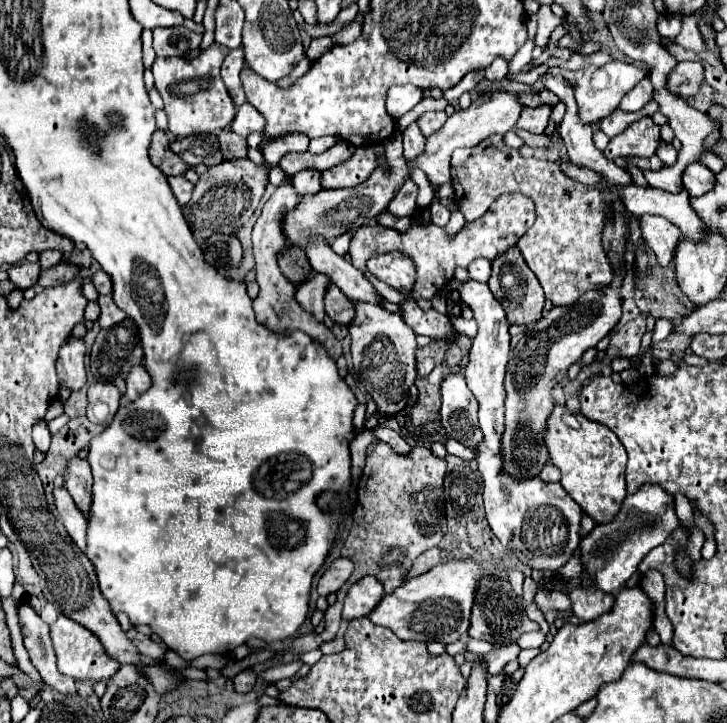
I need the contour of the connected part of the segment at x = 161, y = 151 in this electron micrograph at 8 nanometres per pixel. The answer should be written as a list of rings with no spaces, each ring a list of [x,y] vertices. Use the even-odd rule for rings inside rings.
[[[156,130],[152,136],[152,146],[150,146],[150,160],[156,168],[160,168],[166,176],[172,174],[184,174],[188,170],[188,166],[170,150],[168,146],[168,138],[162,130]]]

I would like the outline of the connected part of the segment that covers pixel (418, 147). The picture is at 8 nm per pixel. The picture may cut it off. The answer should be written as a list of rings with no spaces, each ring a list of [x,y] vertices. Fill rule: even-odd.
[[[412,122],[404,132],[404,156],[408,162],[412,162],[416,156],[420,156],[424,152],[424,144],[426,144],[426,138],[422,136],[422,132],[418,130],[416,122]]]

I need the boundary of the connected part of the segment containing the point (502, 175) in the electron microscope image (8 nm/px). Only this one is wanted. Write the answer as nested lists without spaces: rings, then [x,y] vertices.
[[[494,134],[472,148],[458,148],[452,154],[454,200],[466,222],[480,218],[492,200],[504,192],[522,192],[536,204],[536,222],[518,240],[528,268],[540,280],[546,298],[554,306],[576,302],[586,290],[600,290],[614,278],[608,254],[602,250],[604,214],[602,196],[596,188],[584,186],[564,174],[558,162],[524,158],[504,144],[504,136]]]

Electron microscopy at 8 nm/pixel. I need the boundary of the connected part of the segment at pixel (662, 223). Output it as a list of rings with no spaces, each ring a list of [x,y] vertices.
[[[644,214],[638,218],[640,220],[640,228],[642,228],[642,236],[648,242],[648,246],[652,248],[652,252],[656,254],[656,260],[660,266],[670,266],[676,254],[676,246],[682,238],[682,234],[678,234],[676,226],[670,226],[670,222],[658,218],[658,216],[650,216]]]

